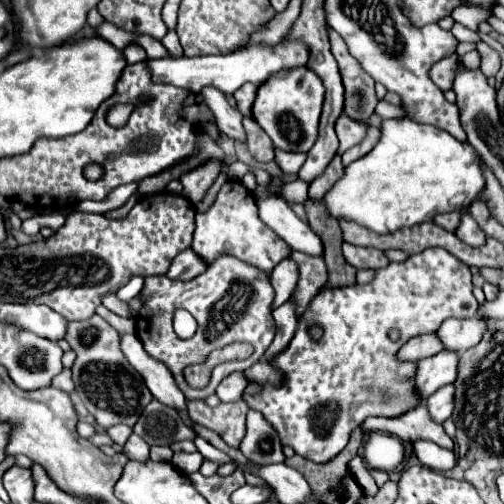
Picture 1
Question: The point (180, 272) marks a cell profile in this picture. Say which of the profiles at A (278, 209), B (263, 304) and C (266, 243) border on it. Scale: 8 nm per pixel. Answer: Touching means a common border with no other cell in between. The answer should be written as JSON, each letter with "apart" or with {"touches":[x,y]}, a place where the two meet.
{"A":"apart","B":{"touches":[186,280]},"C":{"touches":[198,256]}}

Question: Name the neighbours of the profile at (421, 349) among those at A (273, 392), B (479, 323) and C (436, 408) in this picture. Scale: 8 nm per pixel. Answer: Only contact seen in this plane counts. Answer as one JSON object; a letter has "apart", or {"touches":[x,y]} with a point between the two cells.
{"A":{"touches":[406,342]},"B":{"touches":[440,339]},"C":"apart"}

